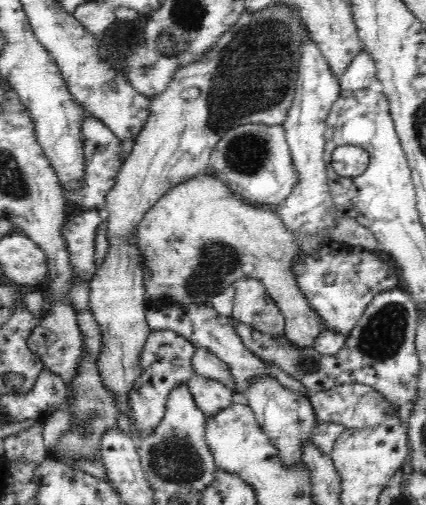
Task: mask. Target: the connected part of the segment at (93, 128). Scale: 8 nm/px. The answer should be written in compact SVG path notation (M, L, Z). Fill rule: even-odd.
M87 111L84 112L84 120L80 126L81 140L84 141L84 171L85 182L80 190L68 192L70 202L78 206L79 210L105 208L106 193L116 183L121 166L125 160L121 154L121 140L99 118Z

